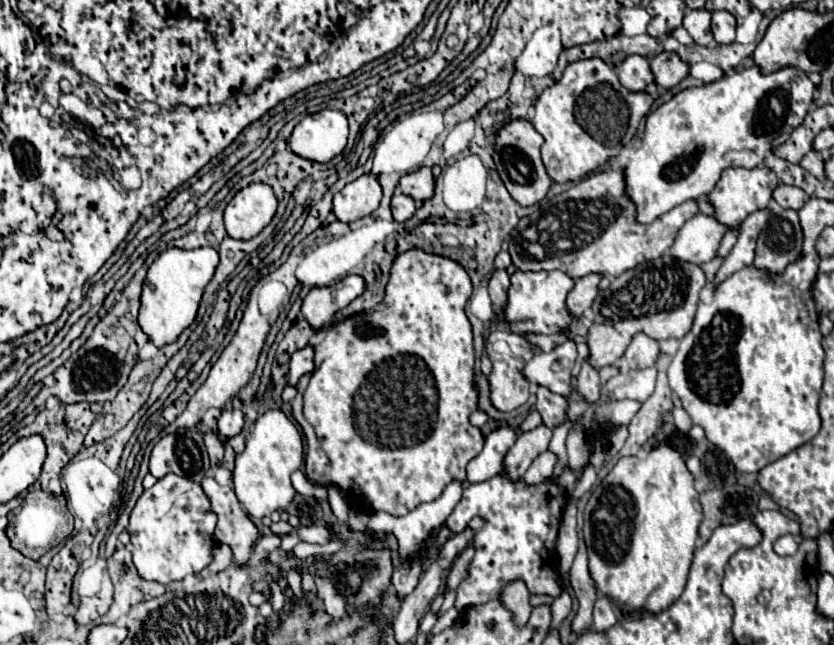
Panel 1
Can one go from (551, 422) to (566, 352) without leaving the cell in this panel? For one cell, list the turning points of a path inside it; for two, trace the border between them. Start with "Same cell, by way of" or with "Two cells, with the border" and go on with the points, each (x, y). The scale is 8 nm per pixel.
Two cells, with the border (536, 388), (538, 386), (546, 387), (551, 393), (569, 398)

